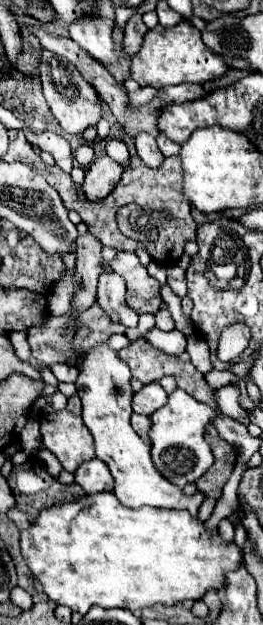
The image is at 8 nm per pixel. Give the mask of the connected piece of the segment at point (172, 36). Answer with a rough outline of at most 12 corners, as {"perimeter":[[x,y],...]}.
{"perimeter":[[181,21],[149,29],[131,59],[141,87],[207,83],[227,71]]}

